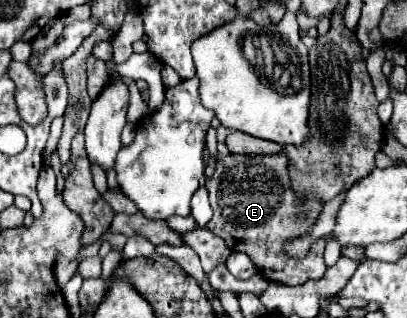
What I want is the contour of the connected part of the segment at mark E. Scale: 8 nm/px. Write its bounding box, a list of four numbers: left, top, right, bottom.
[206,153,326,285]

